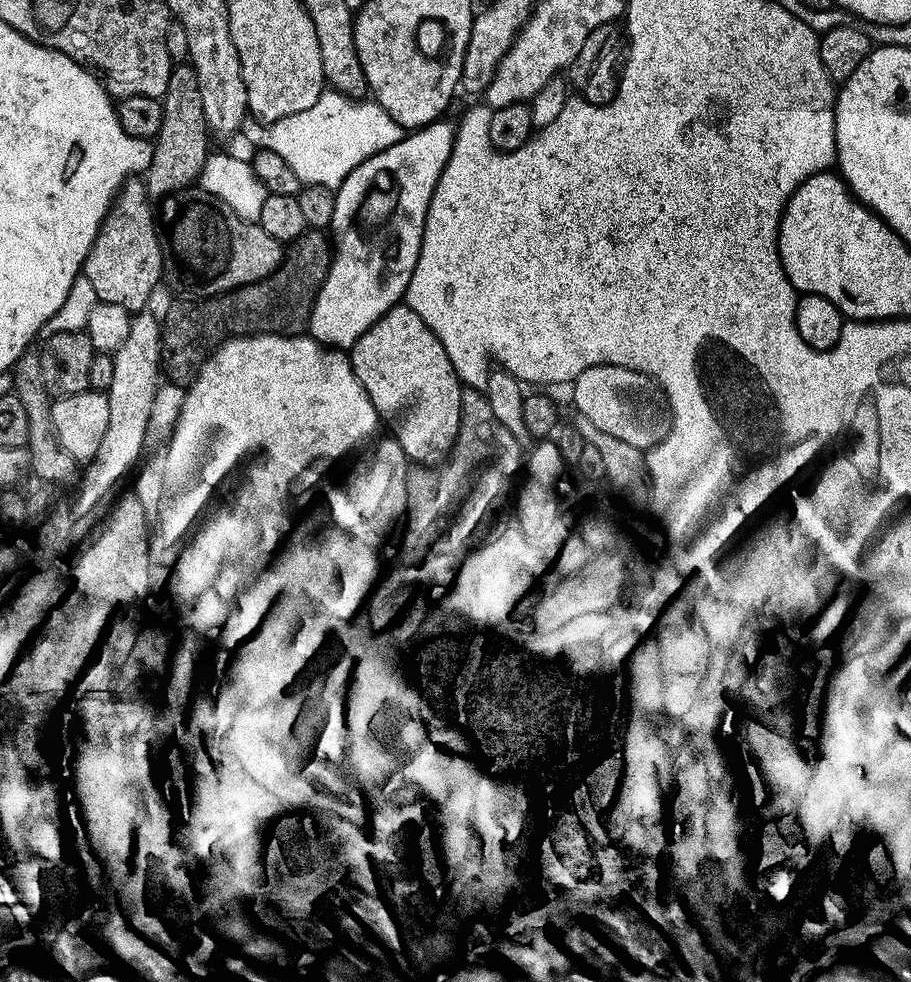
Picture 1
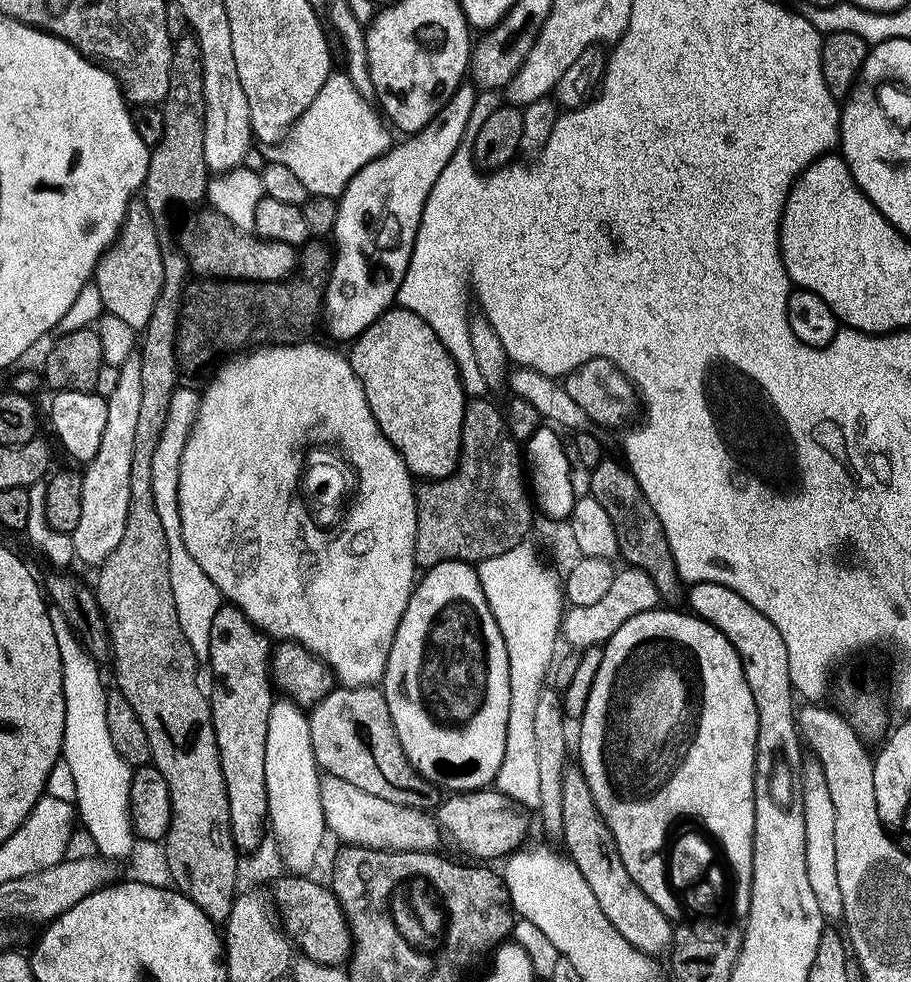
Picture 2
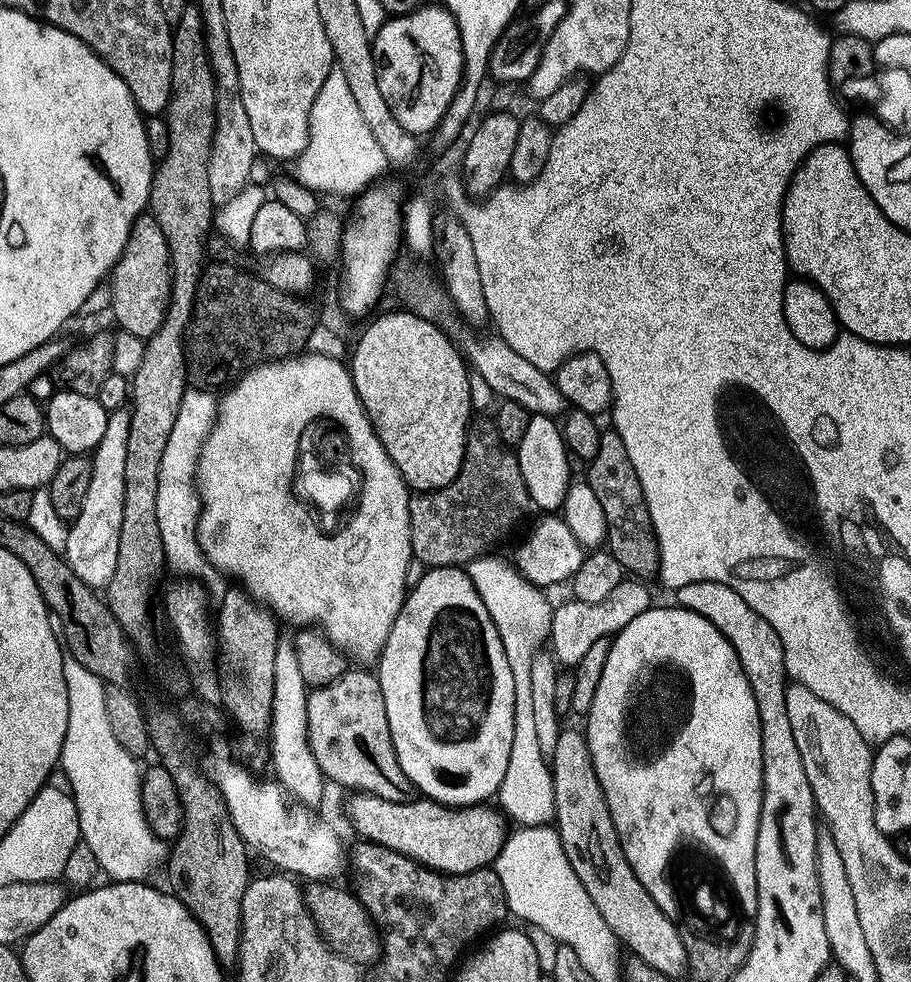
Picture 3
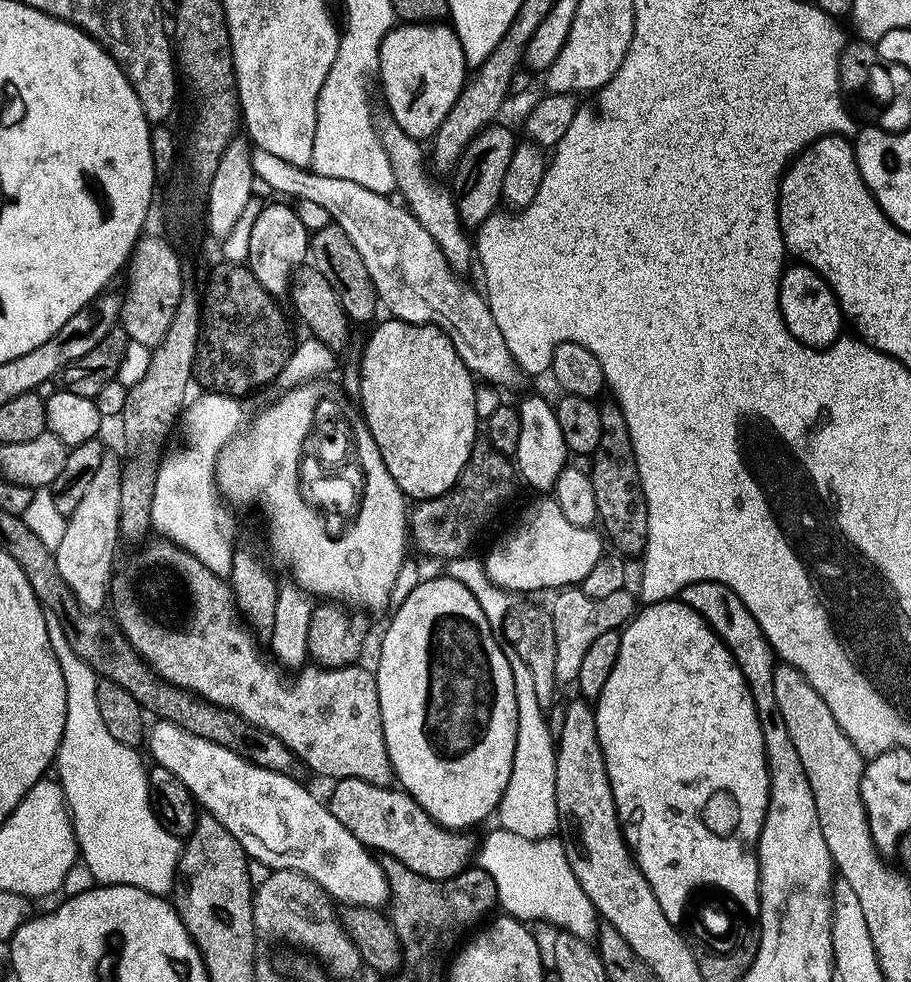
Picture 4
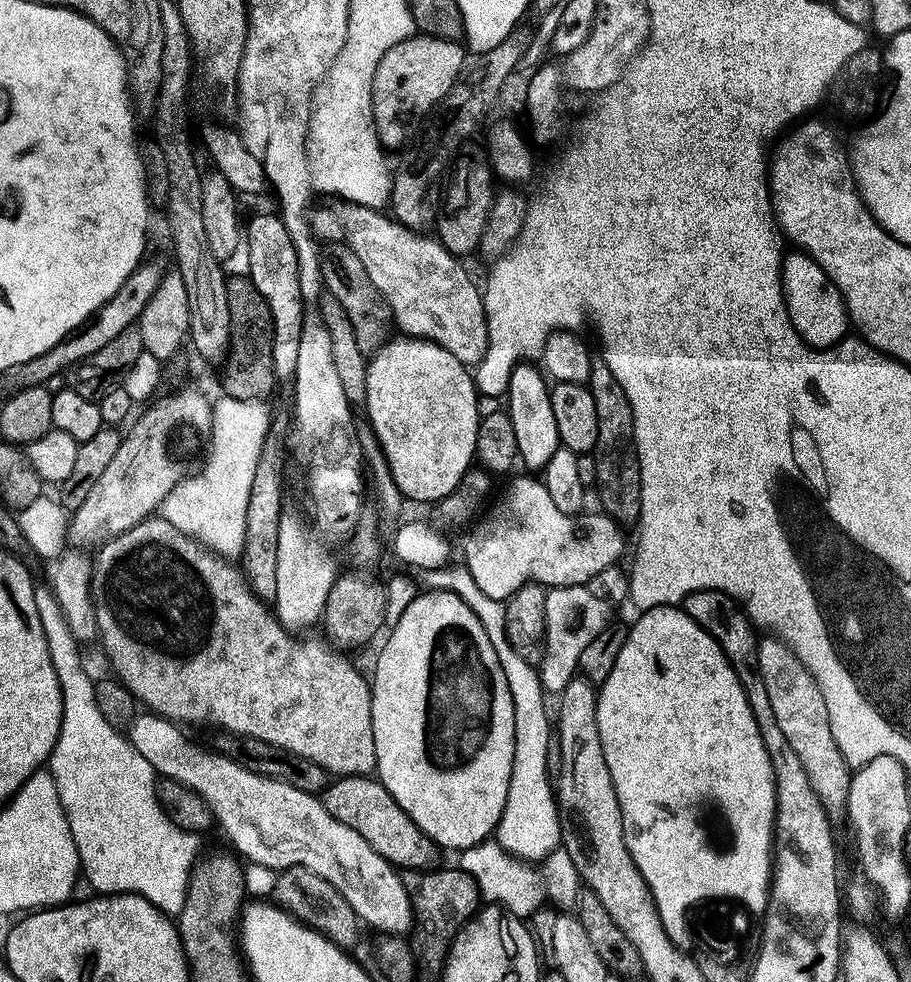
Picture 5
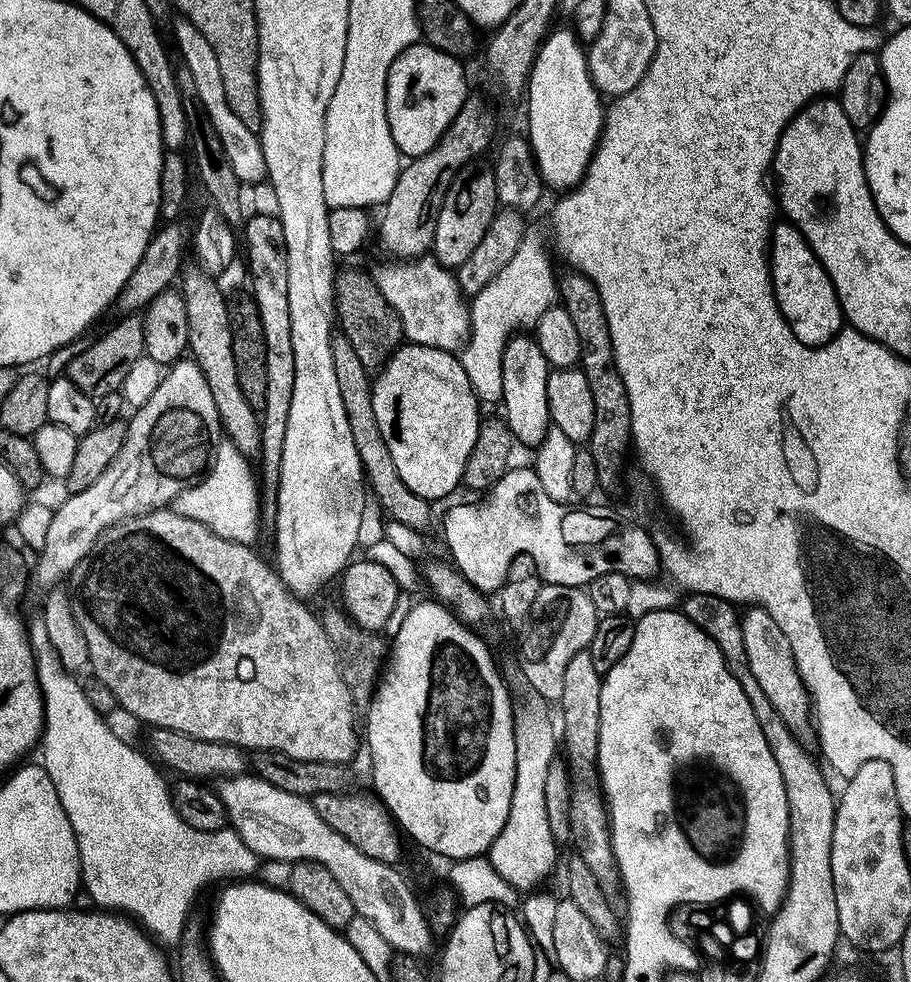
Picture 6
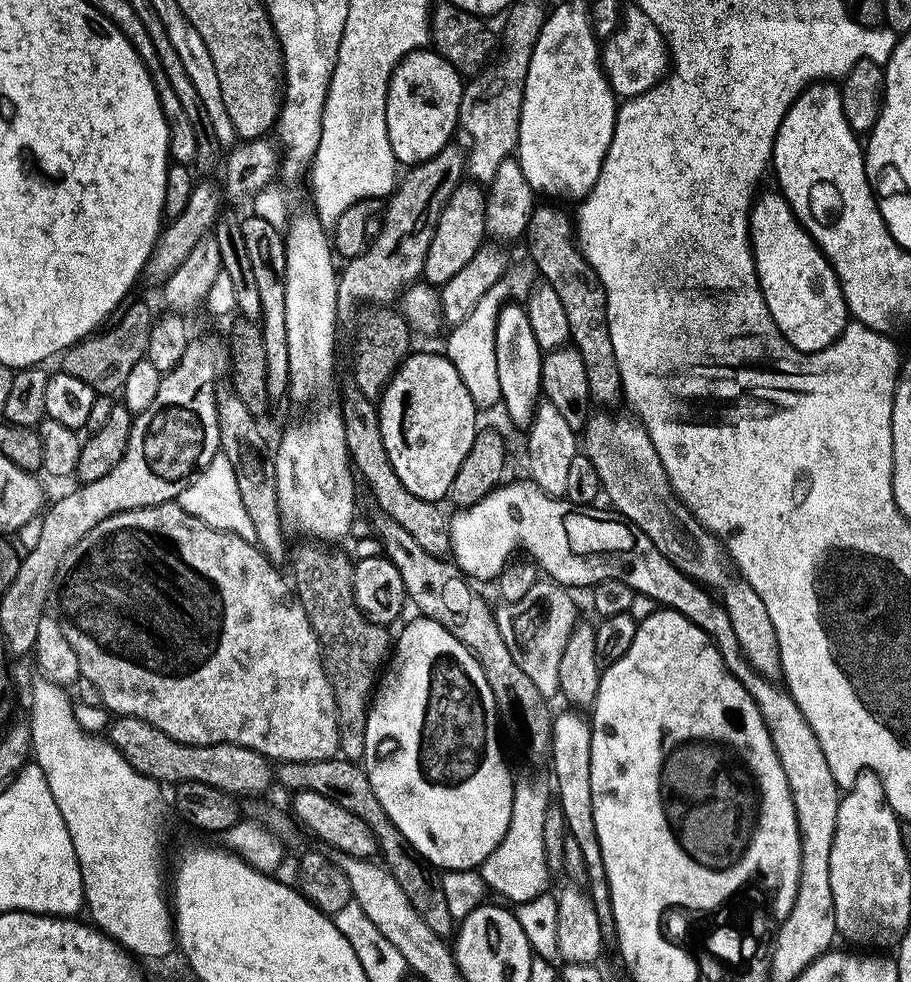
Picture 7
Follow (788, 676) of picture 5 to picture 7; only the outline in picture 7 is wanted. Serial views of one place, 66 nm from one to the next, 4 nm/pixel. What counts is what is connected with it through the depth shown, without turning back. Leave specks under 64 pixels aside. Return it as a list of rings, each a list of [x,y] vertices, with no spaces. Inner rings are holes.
[[[620,410],[593,411],[582,429],[582,452],[597,470],[603,495],[608,495],[613,504],[611,507],[619,515],[642,530],[645,541],[651,547],[653,544],[659,555],[697,584],[718,593],[730,618],[730,626],[734,626],[734,634],[738,634],[744,657],[752,663],[753,670],[769,678],[779,677],[778,638],[762,598],[754,594],[750,582],[743,580],[736,571],[720,539],[706,530],[706,526],[702,526],[696,515],[680,501],[662,466],[662,458],[658,458],[658,450],[654,450],[654,444],[639,420],[627,411],[616,411]]]

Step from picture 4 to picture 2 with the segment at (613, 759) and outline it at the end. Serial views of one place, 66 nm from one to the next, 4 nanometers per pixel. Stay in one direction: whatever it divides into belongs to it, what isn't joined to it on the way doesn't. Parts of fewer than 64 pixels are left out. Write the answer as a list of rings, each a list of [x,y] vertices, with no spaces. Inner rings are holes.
[[[657,606],[646,610],[648,616],[634,614],[636,620],[626,618],[618,630],[614,630],[616,640],[609,640],[603,648],[612,648],[612,660],[608,660],[608,668],[599,663],[598,672],[590,685],[586,708],[578,721],[580,727],[580,745],[574,752],[580,755],[578,766],[584,771],[590,792],[600,802],[616,800],[613,804],[600,804],[600,813],[618,846],[618,854],[622,854],[622,866],[626,866],[626,874],[638,882],[642,894],[666,914],[670,921],[678,921],[678,909],[664,888],[664,872],[660,869],[660,836],[664,833],[664,824],[670,814],[675,812],[693,812],[695,816],[708,823],[716,835],[724,842],[732,861],[736,864],[740,881],[748,886],[752,883],[752,863],[754,862],[754,782],[756,781],[756,739],[758,738],[758,710],[754,706],[754,694],[750,694],[750,686],[746,686],[746,674],[742,670],[740,655],[726,638],[710,622],[706,622],[691,611],[684,610],[681,616],[672,616],[676,610],[672,606]],[[648,636],[673,636],[696,648],[704,668],[705,707],[698,713],[700,720],[696,724],[696,737],[692,745],[687,745],[688,760],[684,760],[684,768],[676,772],[676,780],[660,792],[660,796],[652,796],[652,800],[644,800],[644,804],[628,804],[610,787],[608,777],[609,765],[604,762],[604,739],[610,736],[610,709],[613,707],[612,687],[616,678],[621,675],[620,667],[628,644],[632,640],[643,640]]]

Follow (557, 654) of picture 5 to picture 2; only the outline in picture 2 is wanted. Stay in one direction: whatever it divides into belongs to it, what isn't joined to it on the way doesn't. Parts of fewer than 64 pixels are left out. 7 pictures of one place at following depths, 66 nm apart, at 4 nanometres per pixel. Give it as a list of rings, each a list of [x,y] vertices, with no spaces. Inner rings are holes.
[[[624,566],[617,571],[614,583],[610,585],[610,591],[590,606],[571,606],[565,611],[560,622],[560,634],[563,643],[568,643],[567,647],[572,650],[583,650],[596,645],[604,645],[607,640],[614,634],[614,630],[618,630],[618,626],[622,626],[622,622],[626,622],[626,618],[632,618],[634,614],[642,614],[643,611],[657,607],[661,603],[662,597],[656,587],[654,578],[648,572],[640,568]]]

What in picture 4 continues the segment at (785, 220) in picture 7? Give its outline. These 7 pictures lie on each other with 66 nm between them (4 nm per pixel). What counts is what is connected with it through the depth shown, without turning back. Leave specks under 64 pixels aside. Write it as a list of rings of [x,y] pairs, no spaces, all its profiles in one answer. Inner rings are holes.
[[[799,262],[793,265],[793,268],[792,265],[785,267],[784,273],[780,275],[778,302],[782,310],[782,318],[790,334],[794,334],[798,342],[802,342],[808,348],[826,349],[842,336],[840,304],[836,301],[836,296],[830,290],[828,283],[815,270]]]

